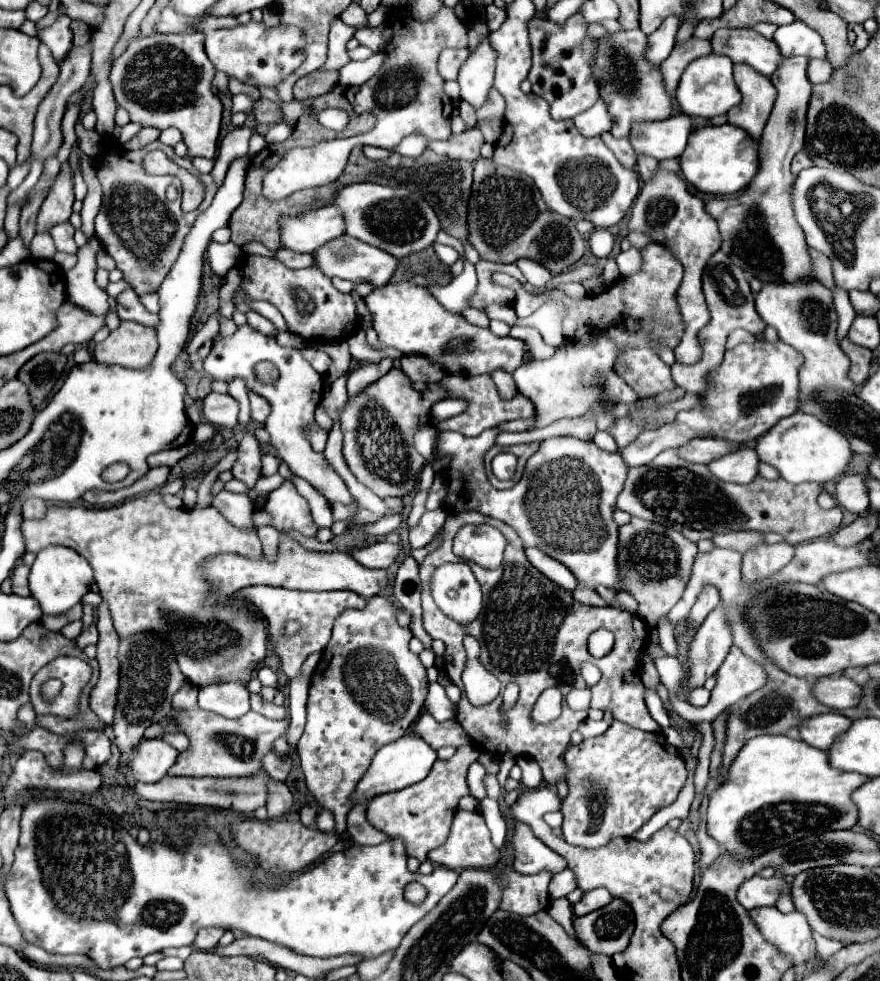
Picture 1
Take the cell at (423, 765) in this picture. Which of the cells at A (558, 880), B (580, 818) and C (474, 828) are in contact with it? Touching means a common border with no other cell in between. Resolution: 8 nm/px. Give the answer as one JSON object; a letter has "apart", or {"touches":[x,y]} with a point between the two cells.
{"A":"apart","B":"apart","C":"apart"}

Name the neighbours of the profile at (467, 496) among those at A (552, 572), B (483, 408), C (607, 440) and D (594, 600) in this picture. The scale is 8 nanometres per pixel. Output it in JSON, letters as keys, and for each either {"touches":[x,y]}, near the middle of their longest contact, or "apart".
{"A":{"touches":[556,560]},"B":{"touches":[468,436]},"C":{"touches":[602,448]},"D":{"touches":[588,587]}}

